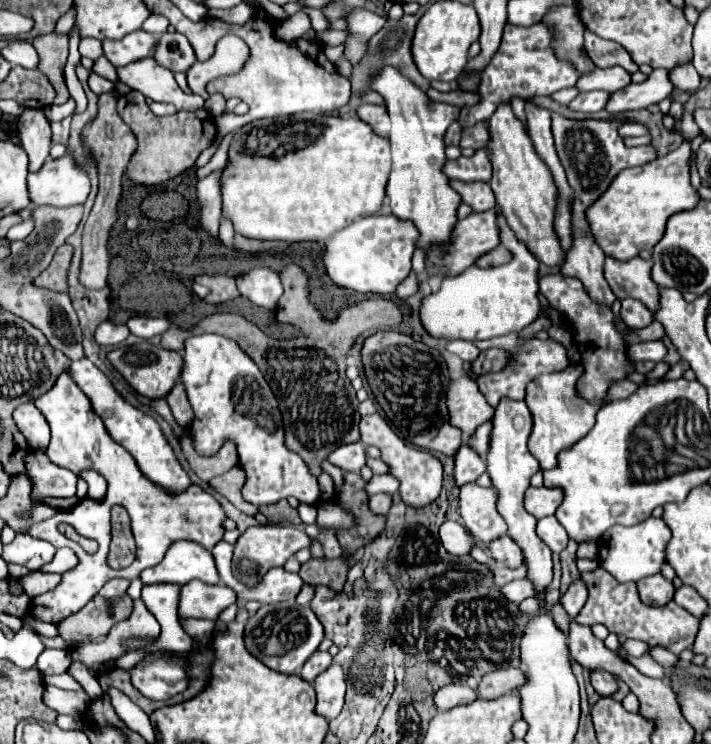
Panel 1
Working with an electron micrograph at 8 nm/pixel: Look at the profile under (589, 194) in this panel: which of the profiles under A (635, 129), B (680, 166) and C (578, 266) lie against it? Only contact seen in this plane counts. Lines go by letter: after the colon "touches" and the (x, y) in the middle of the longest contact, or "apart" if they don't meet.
A: touches (617, 131)
B: touches (616, 175)
C: touches (581, 202)

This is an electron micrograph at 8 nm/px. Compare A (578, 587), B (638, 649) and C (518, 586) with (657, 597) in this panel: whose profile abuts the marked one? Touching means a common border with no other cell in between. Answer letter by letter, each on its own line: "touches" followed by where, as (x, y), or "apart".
A: apart
B: apart
C: apart

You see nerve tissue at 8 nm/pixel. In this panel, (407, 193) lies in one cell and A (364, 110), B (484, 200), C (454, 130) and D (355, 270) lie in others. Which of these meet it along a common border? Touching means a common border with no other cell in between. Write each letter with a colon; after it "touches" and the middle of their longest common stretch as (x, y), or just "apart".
A: touches (389, 120)
B: touches (454, 190)
C: touches (445, 132)
D: touches (410, 221)

